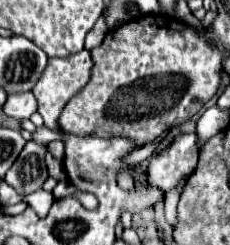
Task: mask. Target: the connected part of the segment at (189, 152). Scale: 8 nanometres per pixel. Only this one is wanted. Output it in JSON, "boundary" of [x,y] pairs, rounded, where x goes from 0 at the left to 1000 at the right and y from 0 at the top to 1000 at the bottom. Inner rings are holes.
{"boundary":[[[796,547],[752,571],[752,588],[683,629],[648,686],[648,751],[735,784],[778,759],[796,727],[848,702],[865,653],[857,547]]]}

